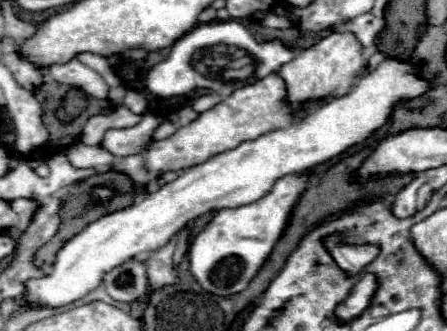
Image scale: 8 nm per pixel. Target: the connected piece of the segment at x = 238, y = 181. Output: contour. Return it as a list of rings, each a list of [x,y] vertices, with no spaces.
[[[383,59],[371,73],[363,75],[347,95],[317,107],[313,113],[285,129],[265,133],[259,139],[245,141],[231,151],[215,155],[205,163],[183,171],[175,181],[143,197],[131,207],[107,213],[87,225],[61,247],[45,277],[29,279],[29,283],[25,283],[25,295],[21,295],[17,305],[25,309],[55,309],[85,297],[101,285],[103,277],[113,267],[139,257],[139,251],[155,251],[167,245],[171,237],[195,217],[205,215],[207,211],[253,203],[267,195],[277,179],[303,173],[337,157],[345,149],[363,143],[373,131],[387,123],[391,109],[399,101],[419,97],[429,89],[431,85],[419,77],[419,67],[409,61]]]

